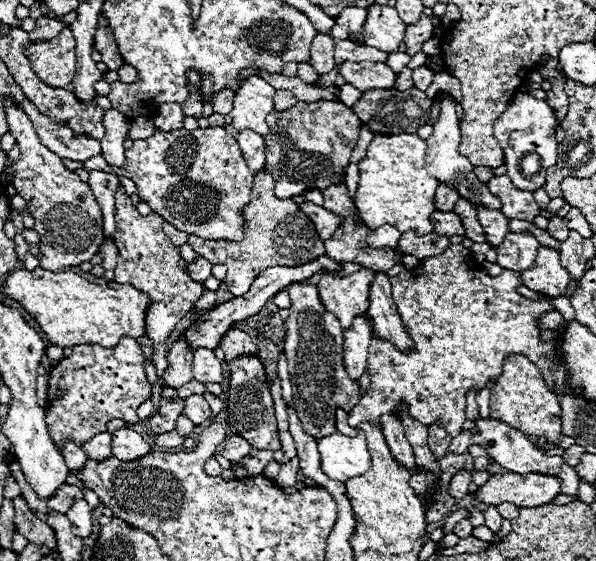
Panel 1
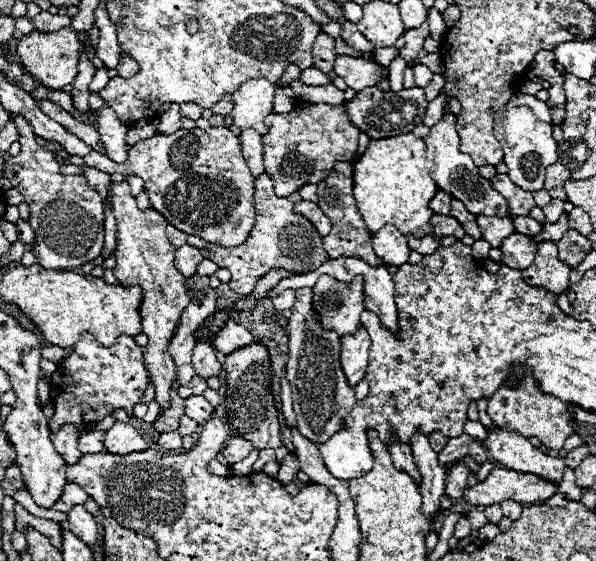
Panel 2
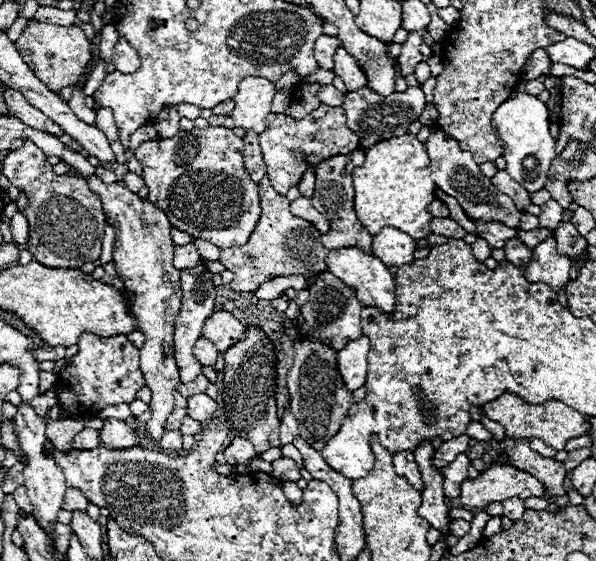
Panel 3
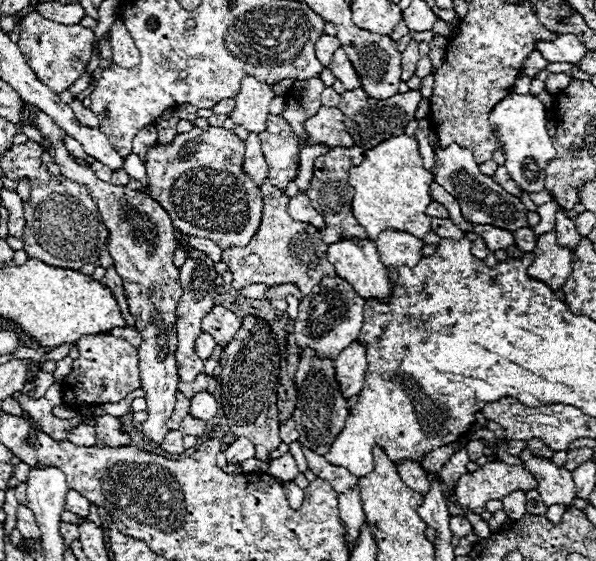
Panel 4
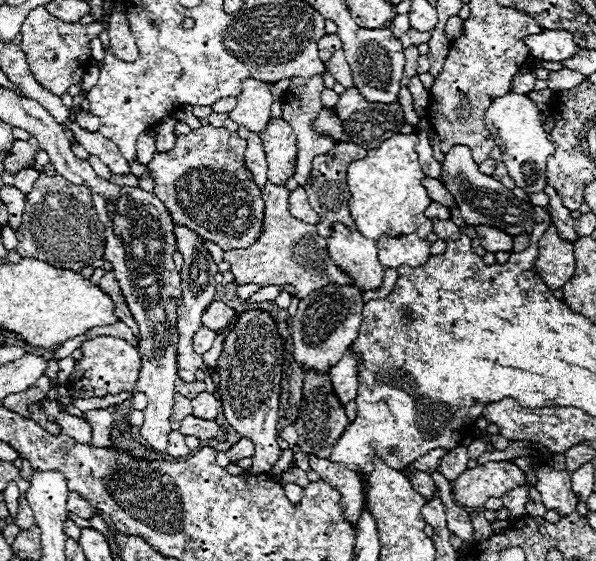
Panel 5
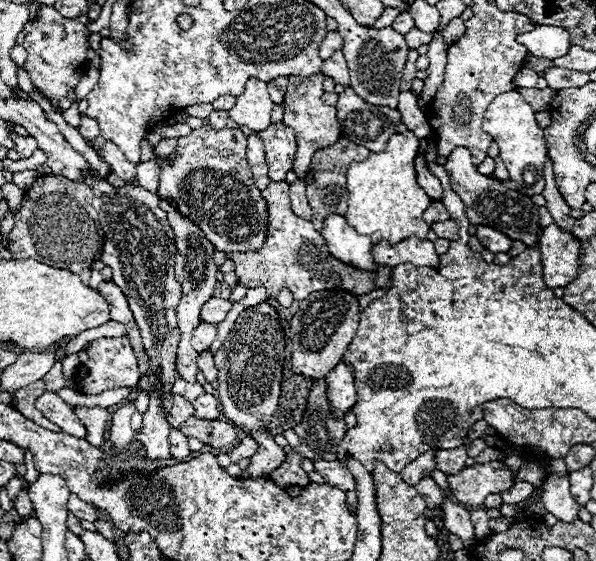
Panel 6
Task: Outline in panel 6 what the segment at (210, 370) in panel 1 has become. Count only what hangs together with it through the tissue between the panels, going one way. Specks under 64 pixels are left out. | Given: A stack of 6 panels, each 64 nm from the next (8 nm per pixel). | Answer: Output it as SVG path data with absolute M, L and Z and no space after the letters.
M200 322L194 330L194 336L192 336L192 346L198 350L198 352L204 352L210 348L210 344L214 342L216 338L216 326L214 324L208 324L208 322Z

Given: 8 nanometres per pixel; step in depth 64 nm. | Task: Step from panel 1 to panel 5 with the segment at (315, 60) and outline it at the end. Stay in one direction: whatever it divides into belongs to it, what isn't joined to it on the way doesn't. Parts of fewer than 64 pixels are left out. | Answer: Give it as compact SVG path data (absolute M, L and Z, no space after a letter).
M326 34L324 38L320 38L318 42L318 52L320 52L320 60L328 62L330 56L342 48L342 40L336 34Z

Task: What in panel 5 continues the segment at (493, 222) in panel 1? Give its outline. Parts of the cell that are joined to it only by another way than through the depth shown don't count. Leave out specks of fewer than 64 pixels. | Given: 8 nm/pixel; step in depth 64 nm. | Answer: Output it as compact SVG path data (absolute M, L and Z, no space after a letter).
M480 224L480 226L476 226L476 232L478 232L482 246L488 252L510 252L512 250L512 238L500 230Z

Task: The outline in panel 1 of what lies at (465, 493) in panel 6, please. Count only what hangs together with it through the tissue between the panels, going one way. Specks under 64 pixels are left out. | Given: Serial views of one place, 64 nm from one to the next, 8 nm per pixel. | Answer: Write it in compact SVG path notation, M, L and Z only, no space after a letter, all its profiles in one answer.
M498 472L480 486L474 496L484 504L502 504L512 502L520 508L544 506L550 504L560 494L560 480L546 474L516 474L516 472Z

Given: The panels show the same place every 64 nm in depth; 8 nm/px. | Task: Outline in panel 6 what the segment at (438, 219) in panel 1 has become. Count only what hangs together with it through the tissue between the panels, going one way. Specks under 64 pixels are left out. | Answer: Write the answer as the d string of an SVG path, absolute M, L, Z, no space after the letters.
M446 220L446 222L434 222L432 230L438 234L438 238L446 238L446 240L458 240L458 224L454 220Z

